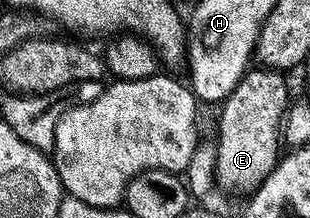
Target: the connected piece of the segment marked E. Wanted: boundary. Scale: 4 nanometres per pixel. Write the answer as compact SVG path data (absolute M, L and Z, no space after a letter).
M247 70L236 89L232 89L232 93L220 104L218 156L214 159L214 175L219 185L226 191L235 191L243 196L257 191L270 175L270 170L278 164L278 142L284 139L284 120L291 106L290 87L283 72L254 70Z

